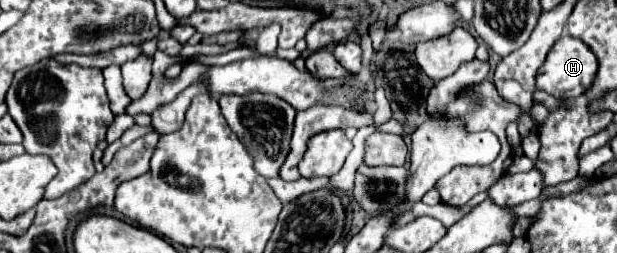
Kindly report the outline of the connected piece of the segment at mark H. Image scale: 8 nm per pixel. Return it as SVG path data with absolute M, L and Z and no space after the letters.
M562 35L550 49L544 65L540 67L536 75L536 87L550 93L556 99L574 99L574 97L580 97L592 85L596 71L598 71L598 59L592 53L592 49L586 47L576 37Z

